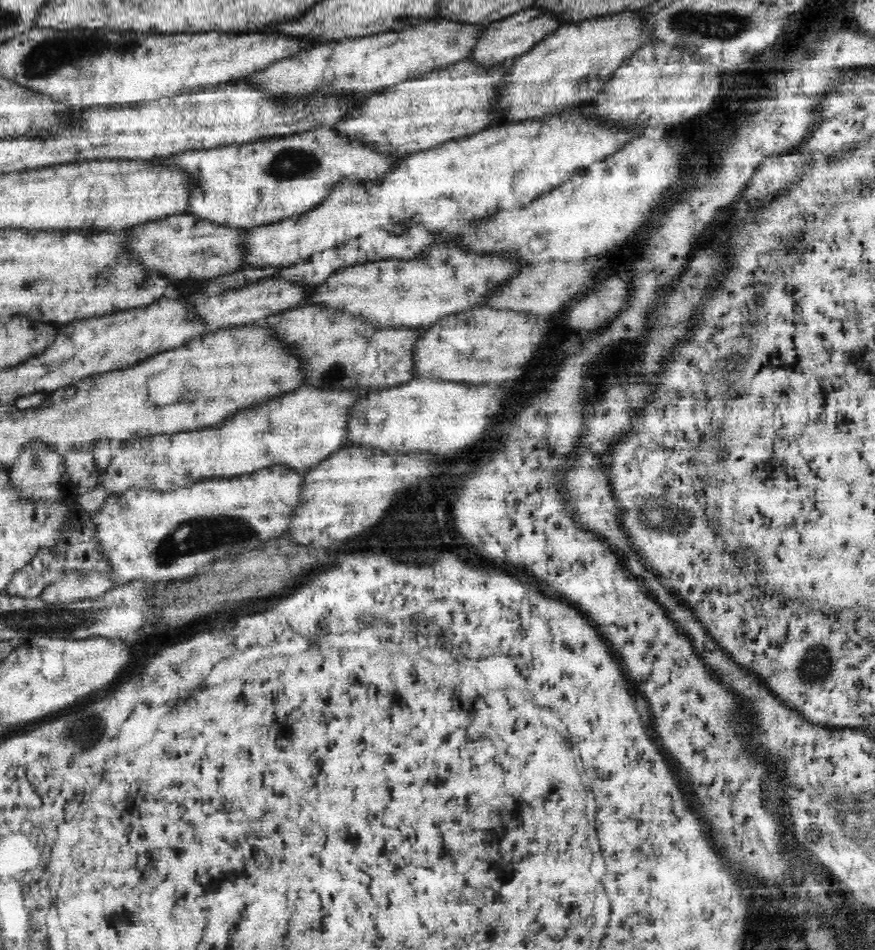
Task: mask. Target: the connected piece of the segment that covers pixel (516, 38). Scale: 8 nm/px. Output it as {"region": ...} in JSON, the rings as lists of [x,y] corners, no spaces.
{"region":[[[536,7],[521,10],[499,21],[492,21],[488,26],[483,27],[479,41],[476,42],[476,46],[474,46],[474,50],[472,50],[468,59],[484,66],[492,66],[515,59],[522,54],[526,54],[526,52],[530,52],[532,46],[542,42],[543,38],[555,32],[561,25],[560,18],[550,11],[544,11]]]}

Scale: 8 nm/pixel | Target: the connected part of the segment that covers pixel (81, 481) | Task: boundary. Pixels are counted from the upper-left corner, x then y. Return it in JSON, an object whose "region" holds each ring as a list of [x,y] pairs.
{"region":[[[68,450],[63,457],[77,495],[86,494],[98,486],[101,471],[95,465],[92,451]]]}

